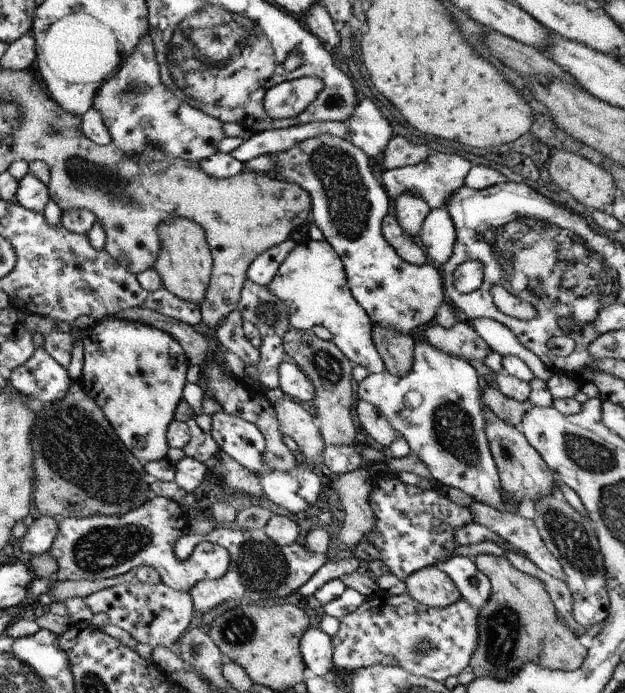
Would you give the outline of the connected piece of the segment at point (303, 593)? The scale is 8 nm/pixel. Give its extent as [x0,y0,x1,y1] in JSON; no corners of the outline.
[296,556,357,597]

